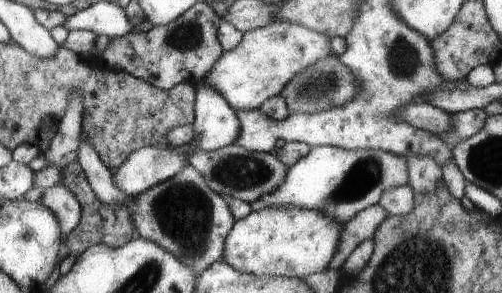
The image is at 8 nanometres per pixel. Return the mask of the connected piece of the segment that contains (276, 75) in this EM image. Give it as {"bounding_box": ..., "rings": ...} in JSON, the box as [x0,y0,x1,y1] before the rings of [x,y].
{"bounding_box":[194,21,334,111],"rings":[[[274,21],[261,28],[253,29],[244,33],[244,37],[240,43],[232,50],[224,50],[220,59],[214,63],[214,67],[206,73],[206,77],[198,79],[194,82],[196,89],[198,83],[206,85],[220,91],[224,99],[228,101],[230,107],[236,111],[246,111],[246,109],[260,109],[260,106],[266,99],[278,95],[298,75],[304,71],[306,67],[326,59],[326,57],[334,57],[332,45],[330,45],[330,37],[326,34],[318,33],[316,30],[308,29],[304,25],[298,25],[290,21]]]}

